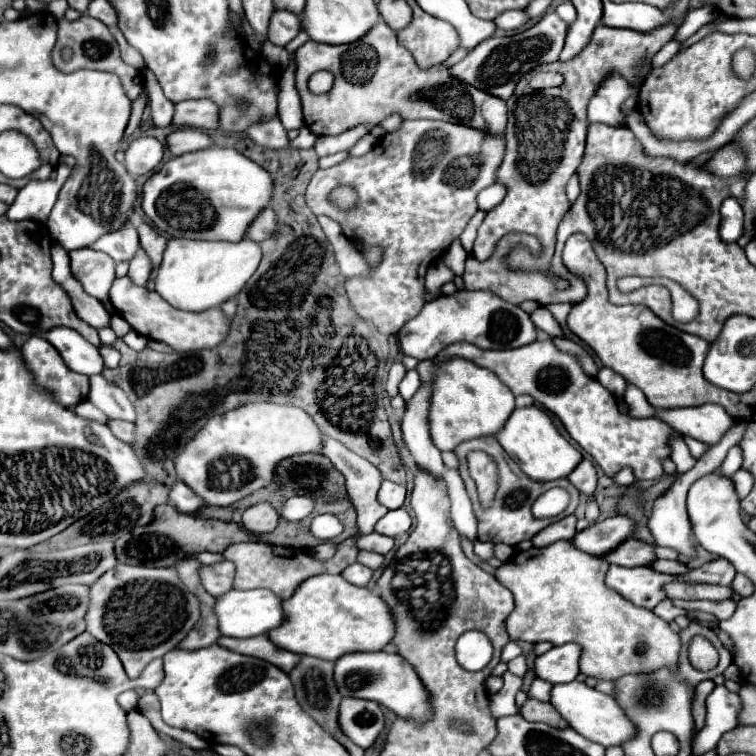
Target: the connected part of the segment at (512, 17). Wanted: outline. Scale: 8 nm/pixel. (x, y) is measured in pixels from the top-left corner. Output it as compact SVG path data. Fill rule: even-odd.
M507 11L501 17L495 19L499 29L519 29L529 21L529 15L525 11Z

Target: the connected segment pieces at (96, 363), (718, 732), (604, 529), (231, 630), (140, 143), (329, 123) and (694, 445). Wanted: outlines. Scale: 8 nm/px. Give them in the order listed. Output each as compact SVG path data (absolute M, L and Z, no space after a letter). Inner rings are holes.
M53 327L45 333L45 339L57 347L63 361L71 371L77 371L81 375L97 375L103 371L103 359L95 345L91 345L87 339L83 339L77 331L65 329L65 327Z
M717 685L713 693L707 697L707 723L703 731L699 731L699 735L695 737L693 753L703 755L715 749L721 735L737 727L737 715L739 715L739 695L727 691L723 685Z
M617 515L617 517L603 519L603 521L589 525L585 531L581 531L573 537L573 543L575 543L575 547L579 547L591 555L603 557L603 555L611 553L611 549L615 549L623 541L627 541L627 537L631 537L633 531L635 531L635 521L629 519L627 515Z
M231 589L223 597L217 597L215 613L219 617L219 629L225 637L257 637L263 635L283 623L283 599L279 599L269 589L253 589L253 591L237 591Z
M139 137L129 143L125 151L125 167L131 175L145 175L153 171L163 159L163 145L153 137Z
M379 21L375 29L369 31L369 35L365 35L363 39L351 45L325 45L317 41L307 41L303 47L297 49L295 59L297 59L297 73L295 73L297 93L303 105L303 121L305 121L305 127L309 127L317 137L339 135L363 123L379 125L391 113L399 113L401 119L439 119L439 121L449 121L449 123L467 123L471 127L479 127L493 135L503 135L503 127L507 123L507 107L503 99L455 79L449 73L447 65L433 65L429 69L419 69L413 55L405 47L399 45L395 31L383 21ZM319 69L337 69L337 79L333 81L333 87L327 93L315 95L309 91L307 81Z
M685 437L685 443L689 445L689 449L691 449L691 455L695 457L695 461L699 461L707 451L709 451L709 445L707 443L703 443L703 441L697 441L697 439L693 439L693 437Z

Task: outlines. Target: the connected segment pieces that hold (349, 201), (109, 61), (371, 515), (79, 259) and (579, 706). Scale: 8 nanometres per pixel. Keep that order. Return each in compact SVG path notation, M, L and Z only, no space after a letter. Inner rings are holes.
M349 187L349 189L335 189L333 193L331 193L331 201L335 203L335 205L339 205L341 209L355 209L357 207L357 193L355 193L355 189L353 187Z
M83 15L77 21L67 21L67 19L59 19L59 35L57 35L57 43L53 47L51 53L53 65L61 71L61 73L73 73L79 69L99 69L99 71L111 71L115 75L119 75L123 79L123 85L127 87L127 95L135 101L137 97L141 97L141 93L145 91L143 87L143 75L139 69L127 65L121 55L119 55L119 45L115 41L115 37L111 35L109 27L105 23L101 23L99 19L93 19L89 15ZM63 47L71 47L73 49L73 57L71 61L63 61L61 59L61 49Z
M325 437L325 443L323 443L323 453L335 463L335 467L345 475L347 479L347 491L349 491L349 499L353 501L355 509L357 509L357 525L361 529L361 533L371 533L375 529L375 523L387 513L387 509L377 501L377 491L383 483L383 475L381 471L369 463L367 459L363 459L361 455L349 451L345 445L341 445L339 441L335 439L329 439Z
M91 249L69 251L71 271L83 289L103 301L109 301L109 289L115 281L115 261L109 255Z
M569 681L569 683L553 685L551 705L563 715L563 719L567 719L567 723L577 733L581 733L589 741L595 741L595 743L599 743L603 747L623 745L623 743L631 741L637 735L637 727L625 715L625 711L619 707L615 697L605 695L605 693L601 693L597 689L591 689L589 685L585 685L581 681Z

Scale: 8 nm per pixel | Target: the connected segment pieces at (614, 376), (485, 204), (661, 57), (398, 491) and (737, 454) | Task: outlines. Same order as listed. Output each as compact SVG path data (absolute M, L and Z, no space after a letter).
M603 367L603 369L597 373L597 379L599 379L599 383L601 383L605 389L609 389L615 397L623 399L625 389L627 389L627 381L625 381L619 373L615 373L615 371Z
M493 183L491 187L487 187L479 193L477 205L481 211L491 211L503 201L503 197L505 197L505 187L501 183Z
M671 39L671 41L669 41L665 47L661 47L661 51L655 55L653 67L663 67L665 63L669 63L669 61L679 53L679 47L681 47L681 43L675 41L675 39Z
M385 481L383 487L381 487L381 491L379 491L379 501L381 501L387 509L399 509L399 507L403 507L405 495L407 495L405 485L397 485L397 483Z
M731 447L729 453L727 453L727 457L725 457L725 461L723 461L723 465L719 467L719 471L723 475L731 477L737 469L741 469L741 463L743 463L743 451L741 451L741 447Z

